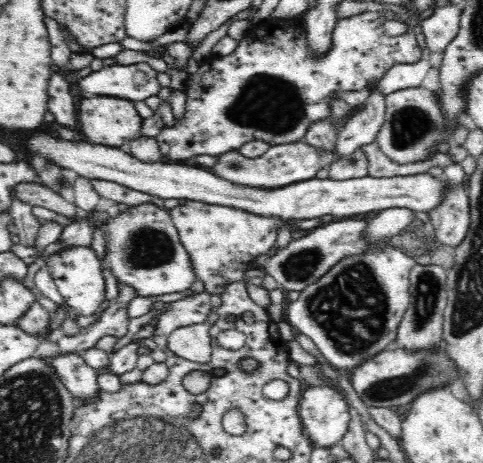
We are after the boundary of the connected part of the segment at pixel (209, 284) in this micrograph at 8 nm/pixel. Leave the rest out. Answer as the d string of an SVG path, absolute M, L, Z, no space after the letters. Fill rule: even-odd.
M188 200L184 206L178 205L169 210L169 215L178 229L180 241L184 249L192 257L196 278L204 280L205 290L210 294L220 293L217 286L225 282L238 282L247 270L252 268L252 261L259 254L267 253L275 244L276 228L278 226L296 223L296 226L310 232L324 224L324 218L312 220L280 220L279 218L264 218L258 214L248 214L242 210L221 205L210 205Z

